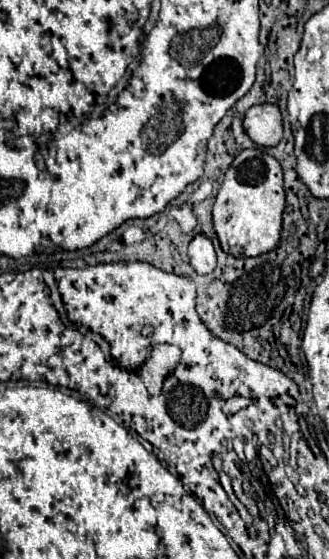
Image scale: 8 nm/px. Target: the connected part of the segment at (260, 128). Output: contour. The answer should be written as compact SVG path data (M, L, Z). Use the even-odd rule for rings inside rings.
M254 105L246 111L244 129L260 147L272 147L282 139L282 115L278 105Z

